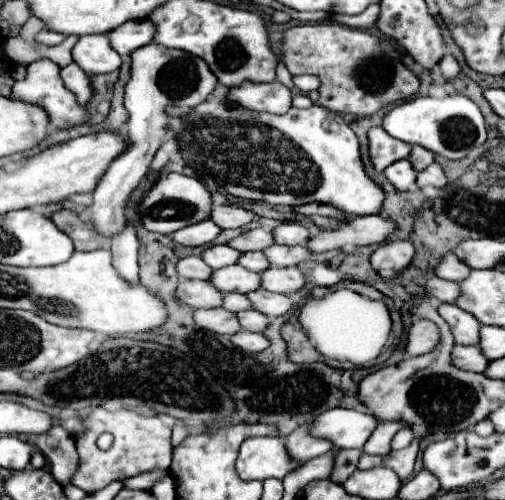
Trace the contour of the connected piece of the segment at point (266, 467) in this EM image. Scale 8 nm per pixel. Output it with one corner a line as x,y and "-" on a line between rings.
277,435
245,439
235,463
239,477
245,477
245,481
247,479
265,481
269,477
283,479
297,467
301,467
301,463
291,459
285,447
285,439

